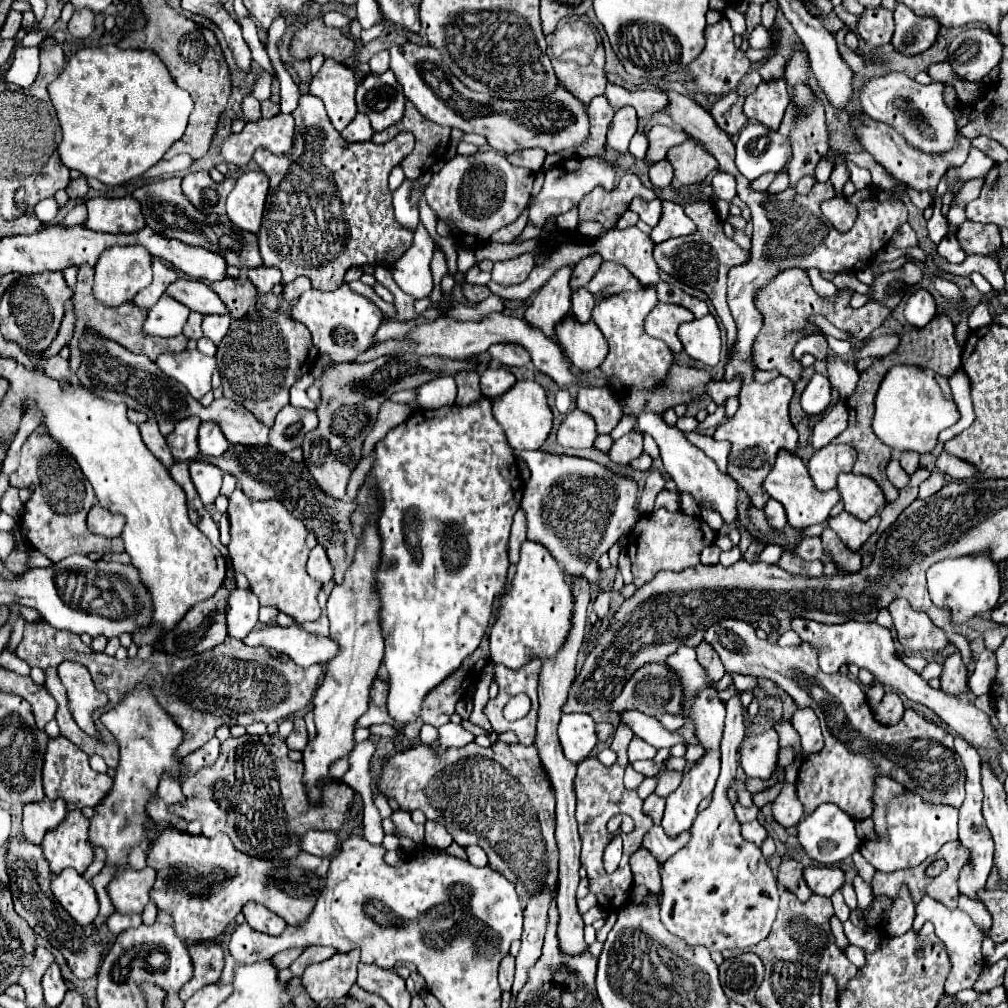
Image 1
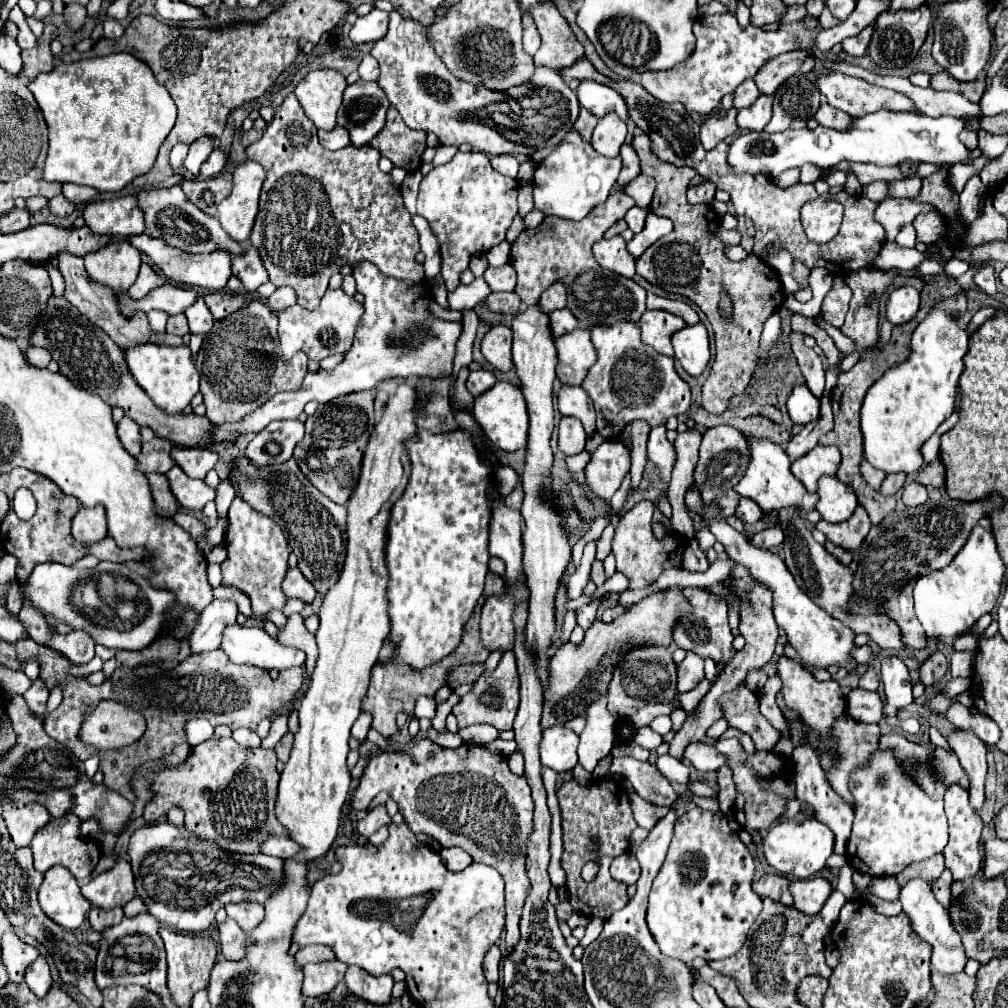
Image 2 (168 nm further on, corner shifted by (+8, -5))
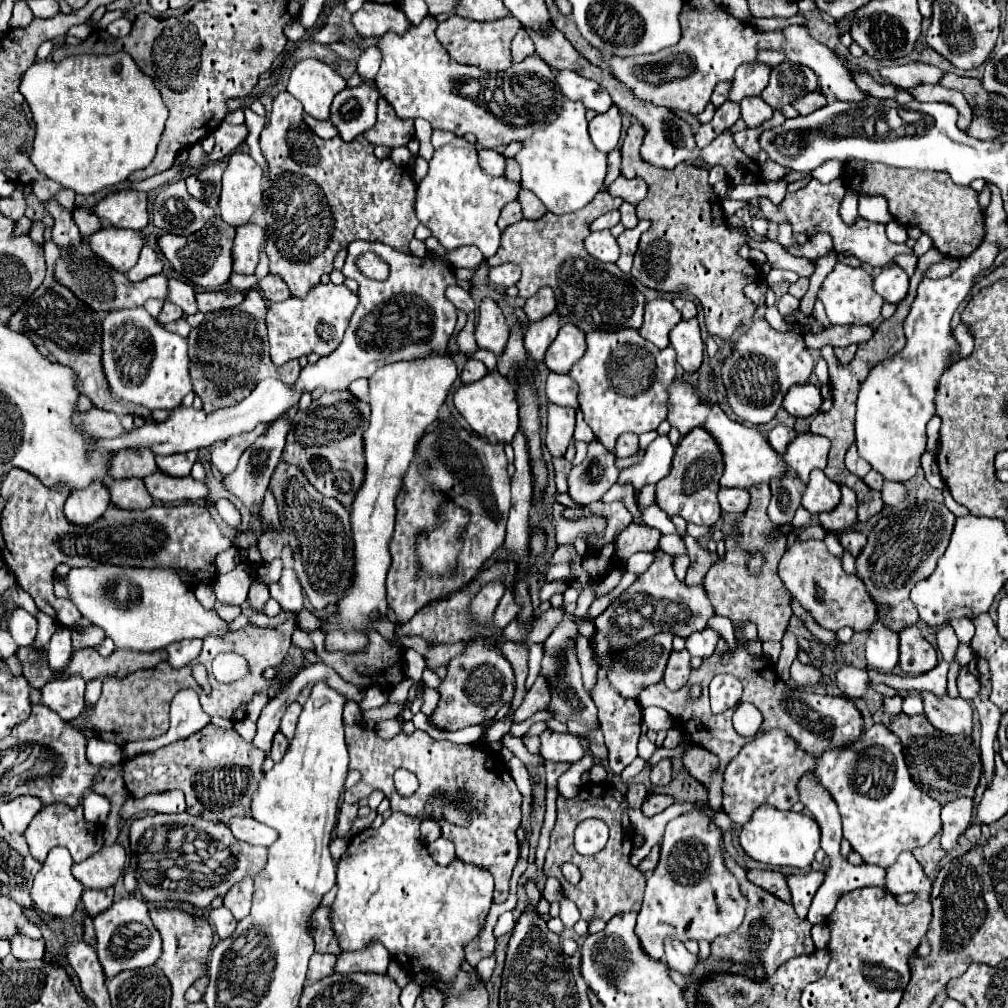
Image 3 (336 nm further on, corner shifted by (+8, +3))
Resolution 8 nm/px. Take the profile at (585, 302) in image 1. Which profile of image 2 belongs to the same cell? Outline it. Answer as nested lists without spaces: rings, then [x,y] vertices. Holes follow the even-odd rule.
[[[564,307],[564,309],[558,309],[558,311],[552,311],[550,313],[550,325],[552,325],[554,337],[558,337],[558,335],[564,335],[564,333],[572,333],[580,323],[568,311],[568,307]]]

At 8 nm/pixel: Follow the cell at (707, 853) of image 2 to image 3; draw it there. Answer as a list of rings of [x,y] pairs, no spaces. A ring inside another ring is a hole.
[[[698,811],[680,815],[666,825],[660,863],[646,883],[644,903],[636,921],[636,937],[650,959],[664,959],[662,939],[666,935],[682,941],[714,941],[718,935],[728,935],[740,927],[746,897],[740,893],[734,875],[724,867],[720,839],[722,831]]]

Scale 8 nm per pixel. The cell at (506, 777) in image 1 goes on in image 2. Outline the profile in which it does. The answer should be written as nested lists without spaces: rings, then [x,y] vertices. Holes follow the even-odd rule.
[[[422,739],[412,751],[382,751],[382,753],[378,753],[378,755],[374,755],[374,757],[368,761],[366,769],[364,769],[364,775],[362,775],[360,785],[358,785],[358,789],[356,789],[356,793],[354,793],[354,799],[352,799],[352,807],[354,807],[354,809],[366,809],[366,807],[370,805],[370,801],[372,801],[380,791],[386,791],[386,793],[398,803],[400,813],[402,813],[404,819],[406,819],[406,825],[408,825],[414,833],[426,833],[426,835],[438,839],[438,843],[440,843],[442,847],[462,847],[464,851],[468,851],[468,853],[472,855],[472,859],[474,859],[476,863],[490,865],[490,867],[494,867],[494,869],[504,877],[504,881],[506,881],[506,937],[504,937],[504,941],[506,941],[506,951],[512,953],[512,951],[516,949],[516,945],[520,943],[520,917],[522,917],[522,907],[524,907],[524,903],[526,903],[526,899],[528,899],[528,895],[530,895],[530,879],[528,879],[528,875],[526,875],[526,849],[528,849],[530,833],[534,831],[534,821],[532,821],[532,817],[534,817],[534,801],[532,801],[530,787],[528,787],[526,779],[520,777],[520,775],[514,775],[514,773],[510,771],[508,759],[506,759],[504,755],[488,753],[488,751],[484,751],[480,745],[462,743],[458,749],[446,749],[446,747],[436,745],[436,743],[430,741],[430,739]]]

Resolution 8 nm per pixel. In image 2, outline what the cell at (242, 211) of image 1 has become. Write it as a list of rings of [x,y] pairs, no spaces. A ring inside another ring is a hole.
[[[242,163],[234,171],[232,193],[218,205],[216,217],[224,231],[240,245],[248,243],[256,213],[258,197],[266,171],[258,163]]]

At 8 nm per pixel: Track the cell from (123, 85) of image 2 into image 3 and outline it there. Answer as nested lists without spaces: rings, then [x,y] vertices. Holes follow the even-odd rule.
[[[126,53],[72,55],[60,63],[34,63],[22,75],[20,93],[24,95],[36,125],[30,161],[42,175],[80,195],[92,195],[104,187],[118,185],[126,181],[130,173],[148,167],[168,119],[168,109],[162,103],[154,81],[138,71],[138,65]]]

